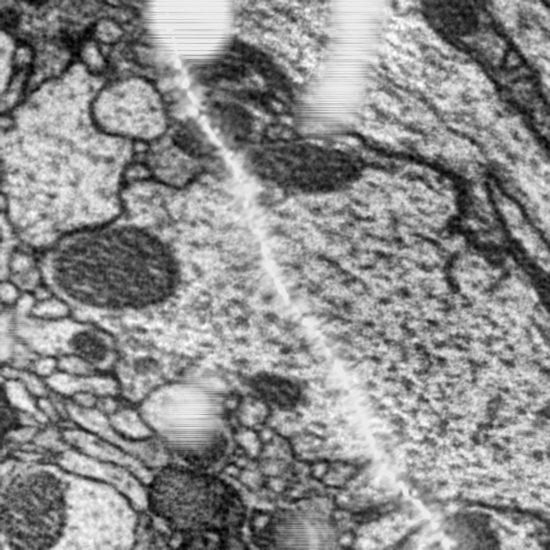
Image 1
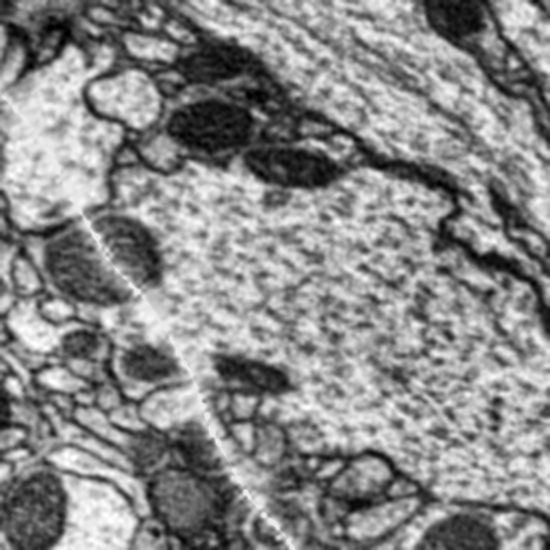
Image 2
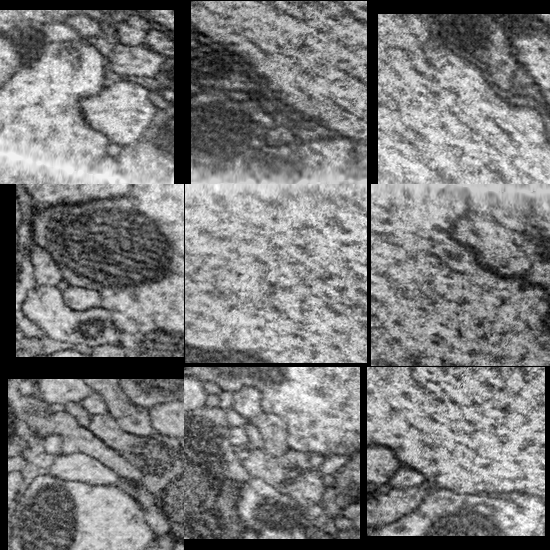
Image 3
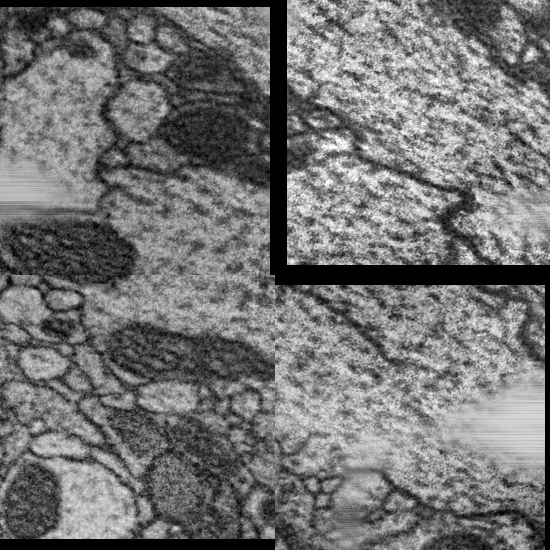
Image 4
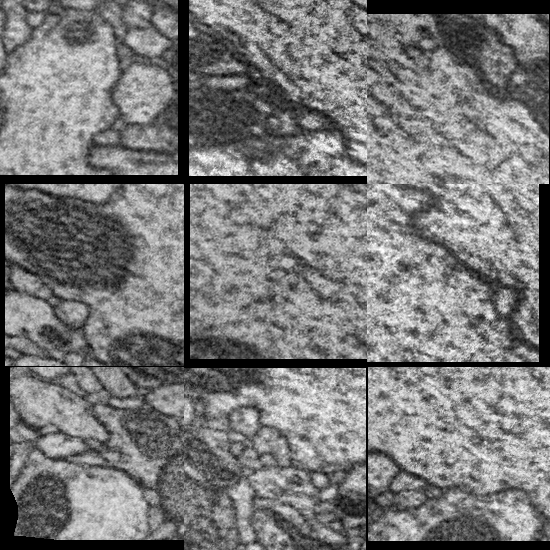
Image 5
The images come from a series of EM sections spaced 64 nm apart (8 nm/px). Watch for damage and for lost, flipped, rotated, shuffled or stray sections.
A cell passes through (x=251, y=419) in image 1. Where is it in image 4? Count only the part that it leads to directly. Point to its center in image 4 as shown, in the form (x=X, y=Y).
(x=247, y=405)

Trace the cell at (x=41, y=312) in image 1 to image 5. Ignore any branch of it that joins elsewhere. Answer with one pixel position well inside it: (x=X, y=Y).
(x=72, y=313)

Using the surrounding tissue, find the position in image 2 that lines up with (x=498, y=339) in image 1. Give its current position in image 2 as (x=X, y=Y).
(x=498, y=341)

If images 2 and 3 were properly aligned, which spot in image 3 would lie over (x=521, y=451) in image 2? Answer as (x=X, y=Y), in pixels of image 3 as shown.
(x=526, y=440)

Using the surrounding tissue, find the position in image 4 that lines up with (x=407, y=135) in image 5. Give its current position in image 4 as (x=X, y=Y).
(x=420, y=111)

